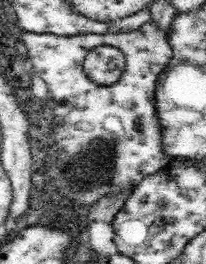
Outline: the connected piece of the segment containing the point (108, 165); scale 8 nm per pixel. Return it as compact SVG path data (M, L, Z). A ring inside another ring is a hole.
M151 19L149 23L142 25L141 29L129 33L92 33L78 36L56 36L54 34L36 34L22 30L20 39L22 39L22 43L24 43L26 46L26 57L28 57L28 62L32 64L32 76L38 76L42 78L43 82L47 85L47 96L44 100L45 107L47 108L47 115L53 116L55 121L58 123L58 127L55 127L51 135L54 141L53 147L56 149L56 151L54 151L54 159L52 159L52 157L50 158L49 175L50 179L54 183L54 187L58 189L58 193L60 193L60 195L64 195L64 197L68 197L68 199L76 201L76 203L78 203L78 205L82 205L82 207L90 207L90 205L94 205L94 203L96 203L100 197L104 197L106 193L115 193L115 195L118 195L118 193L122 193L122 189L125 189L126 187L135 188L138 183L144 179L144 177L148 177L148 175L152 175L152 173L156 173L157 171L160 171L160 169L166 167L166 165L170 164L170 159L172 159L172 156L164 152L160 122L158 122L158 118L156 118L155 91L159 77L162 77L163 72L166 70L166 67L172 60L172 46L170 46L168 40L168 33L162 32L162 30L160 30L160 28L154 24L154 20ZM100 45L110 45L117 47L118 49L121 49L125 55L125 71L123 75L120 77L120 80L109 86L101 86L90 81L88 75L83 70L83 62L86 54L91 49L94 49L94 47L98 47Z

